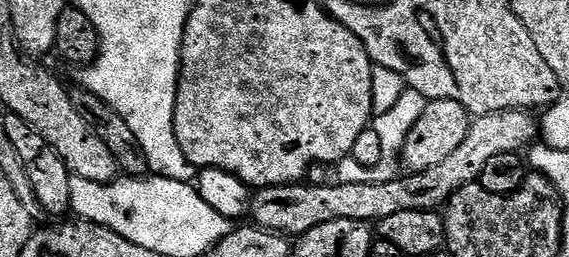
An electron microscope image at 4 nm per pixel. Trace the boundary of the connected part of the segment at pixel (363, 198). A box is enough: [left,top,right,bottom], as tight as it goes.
[248,109,540,239]

